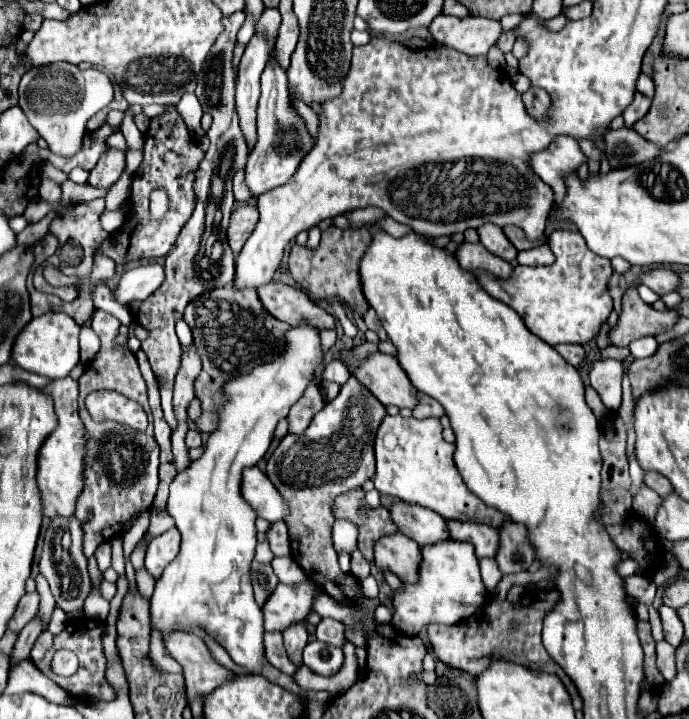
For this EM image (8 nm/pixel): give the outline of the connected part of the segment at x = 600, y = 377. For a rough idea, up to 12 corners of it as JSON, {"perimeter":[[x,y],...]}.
{"perimeter":[[599,360],[593,364],[591,386],[609,410],[621,406],[624,361]]}

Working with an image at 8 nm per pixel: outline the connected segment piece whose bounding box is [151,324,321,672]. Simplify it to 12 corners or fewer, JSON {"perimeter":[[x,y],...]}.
{"perimeter":[[319,330],[225,384],[205,454],[171,482],[181,550],[151,626],[203,628],[263,668],[241,472],[321,364]]}

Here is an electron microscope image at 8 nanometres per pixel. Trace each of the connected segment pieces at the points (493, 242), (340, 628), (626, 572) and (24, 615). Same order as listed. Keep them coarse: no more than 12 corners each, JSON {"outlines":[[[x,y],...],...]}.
{"outlines":[[[483,224],[481,244],[495,256],[511,262],[517,250],[495,224]],[[323,618],[317,626],[317,638],[343,648],[345,626]],[[624,559],[617,567],[623,578],[634,575],[639,563],[633,559]],[[25,594],[9,622],[9,630],[21,628],[37,614],[39,594]]]}

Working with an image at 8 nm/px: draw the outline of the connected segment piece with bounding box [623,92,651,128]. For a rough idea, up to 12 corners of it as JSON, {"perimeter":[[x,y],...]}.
{"perimeter":[[635,92],[631,106],[623,112],[625,126],[631,128],[647,114],[651,100]]}

